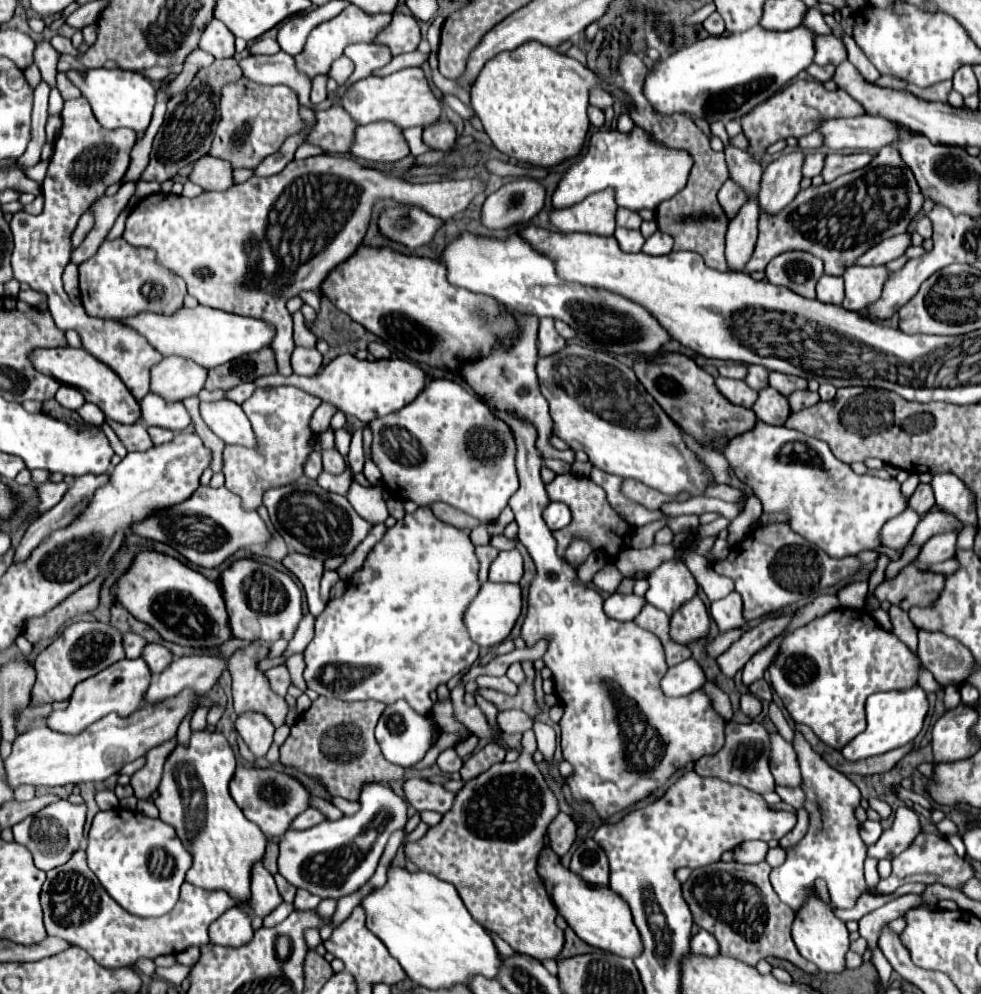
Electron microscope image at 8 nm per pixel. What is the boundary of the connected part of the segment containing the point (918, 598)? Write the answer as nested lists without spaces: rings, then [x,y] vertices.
[[[912,563],[900,569],[892,579],[882,581],[872,595],[878,601],[890,601],[892,605],[902,607],[908,611],[918,603],[930,603],[934,595],[942,589],[944,575],[936,573],[922,573]]]

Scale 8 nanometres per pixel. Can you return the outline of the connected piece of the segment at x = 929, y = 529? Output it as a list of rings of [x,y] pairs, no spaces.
[[[936,511],[936,513],[926,513],[922,517],[922,521],[916,527],[914,537],[910,539],[910,543],[918,543],[924,545],[932,535],[942,533],[942,531],[950,531],[950,529],[962,529],[962,523],[958,523],[958,519],[954,519],[952,515],[946,515],[944,511]]]

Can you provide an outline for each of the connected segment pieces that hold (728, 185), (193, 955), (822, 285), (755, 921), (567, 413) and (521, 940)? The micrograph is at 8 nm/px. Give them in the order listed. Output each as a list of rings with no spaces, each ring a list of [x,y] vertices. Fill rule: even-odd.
[[[728,179],[728,181],[722,185],[722,189],[718,191],[718,201],[722,203],[726,215],[730,215],[730,219],[732,219],[732,217],[738,213],[738,207],[740,207],[744,201],[748,201],[748,195],[746,195],[746,191],[744,191],[736,181]]]
[[[190,947],[186,951],[175,954],[178,963],[182,965],[194,965],[200,957],[200,949],[198,947]]]
[[[822,275],[818,285],[816,285],[816,295],[822,303],[840,305],[842,299],[844,299],[844,281],[842,281],[842,277]]]
[[[716,861],[712,865],[694,869],[688,881],[682,883],[682,895],[694,915],[694,923],[718,939],[720,955],[738,959],[752,967],[760,959],[772,955],[794,963],[806,973],[816,973],[818,969],[810,961],[802,959],[790,937],[794,913],[780,903],[768,881],[768,875],[770,865],[766,861],[756,865]]]
[[[568,345],[558,355],[540,359],[536,373],[540,381],[540,391],[550,403],[554,435],[564,439],[570,449],[584,451],[594,467],[620,475],[624,479],[638,479],[668,497],[678,497],[682,493],[698,497],[704,495],[704,491],[712,485],[710,479],[706,479],[708,473],[704,463],[700,463],[698,455],[688,449],[680,429],[662,411],[654,397],[644,389],[636,373],[624,363],[620,363],[616,357],[606,355],[602,351],[592,351],[582,345]]]
[[[530,729],[530,731],[526,731],[524,737],[522,737],[522,753],[520,753],[520,757],[518,757],[514,763],[506,763],[506,761],[496,763],[496,765],[492,765],[488,771],[484,771],[482,775],[478,775],[478,777],[474,777],[472,781],[468,781],[468,783],[464,785],[464,789],[460,789],[460,791],[456,793],[456,803],[454,803],[452,811],[448,811],[438,825],[430,827],[422,839],[406,843],[406,859],[412,861],[420,871],[432,873],[432,875],[436,875],[438,879],[452,883],[452,885],[456,887],[458,895],[462,897],[464,905],[468,907],[470,915],[472,915],[478,923],[482,923],[490,933],[496,933],[500,939],[504,939],[514,951],[518,951],[518,953],[522,953],[522,955],[530,955],[530,957],[534,957],[534,959],[538,959],[538,961],[544,961],[544,959],[558,959],[558,955],[560,955],[562,949],[564,949],[564,941],[566,941],[566,939],[564,939],[564,931],[558,929],[558,925],[554,923],[558,911],[556,911],[554,903],[550,901],[550,897],[548,897],[548,893],[546,893],[544,879],[538,875],[538,857],[540,857],[540,853],[542,853],[542,849],[544,849],[544,843],[542,843],[544,831],[546,831],[546,827],[550,825],[550,821],[552,821],[552,819],[556,817],[556,813],[558,813],[558,801],[556,801],[554,793],[548,789],[548,785],[546,785],[546,781],[544,781],[538,765],[532,761],[532,753],[534,753],[534,751],[536,751],[536,737],[534,737],[534,731]]]

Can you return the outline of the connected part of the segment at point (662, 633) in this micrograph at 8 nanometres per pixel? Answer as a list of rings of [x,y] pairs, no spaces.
[[[646,603],[646,605],[642,607],[642,611],[638,613],[638,617],[634,619],[634,623],[638,623],[642,629],[652,631],[654,635],[658,635],[658,637],[660,637],[660,641],[664,643],[664,647],[666,647],[666,651],[668,651],[668,653],[676,647],[676,643],[668,637],[670,617],[668,617],[664,611],[658,611],[658,609],[656,609],[656,607],[652,607],[650,603]]]

